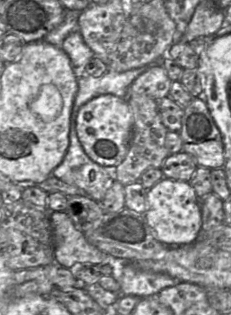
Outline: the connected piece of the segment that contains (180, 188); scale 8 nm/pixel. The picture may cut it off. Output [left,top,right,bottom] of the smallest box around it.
[144,177,201,247]

